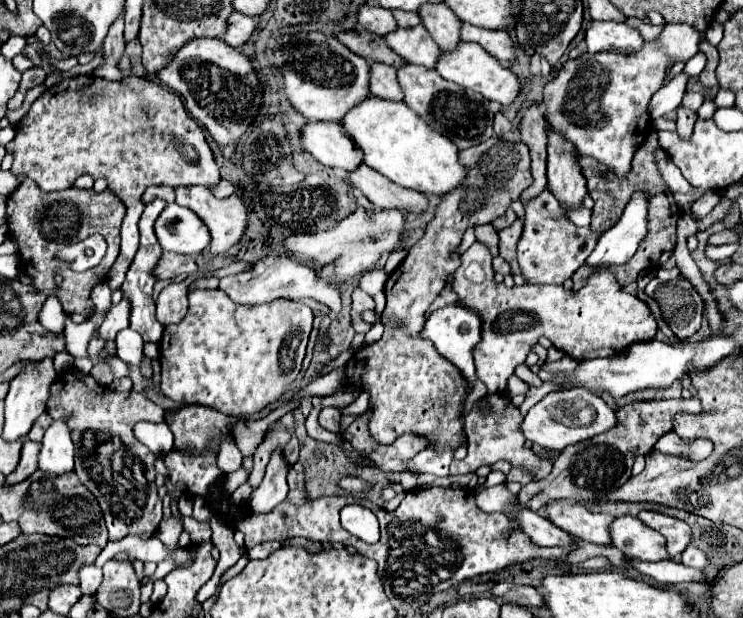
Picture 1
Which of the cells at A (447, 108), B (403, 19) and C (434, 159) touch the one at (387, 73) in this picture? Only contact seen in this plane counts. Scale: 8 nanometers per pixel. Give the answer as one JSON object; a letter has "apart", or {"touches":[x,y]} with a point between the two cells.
{"A":{"touches":[398,84]},"B":"apart","C":{"touches":[385,98]}}

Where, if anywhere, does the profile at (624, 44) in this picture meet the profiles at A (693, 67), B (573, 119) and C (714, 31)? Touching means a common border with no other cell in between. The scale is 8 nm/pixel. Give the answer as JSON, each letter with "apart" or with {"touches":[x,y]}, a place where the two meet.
{"A":"apart","B":{"touches":[617,50]},"C":"apart"}

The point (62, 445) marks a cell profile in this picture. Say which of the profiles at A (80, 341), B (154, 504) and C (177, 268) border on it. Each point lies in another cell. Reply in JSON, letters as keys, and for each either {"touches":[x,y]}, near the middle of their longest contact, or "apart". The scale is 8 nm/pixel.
{"A":"apart","B":{"touches":[70,438]},"C":"apart"}

